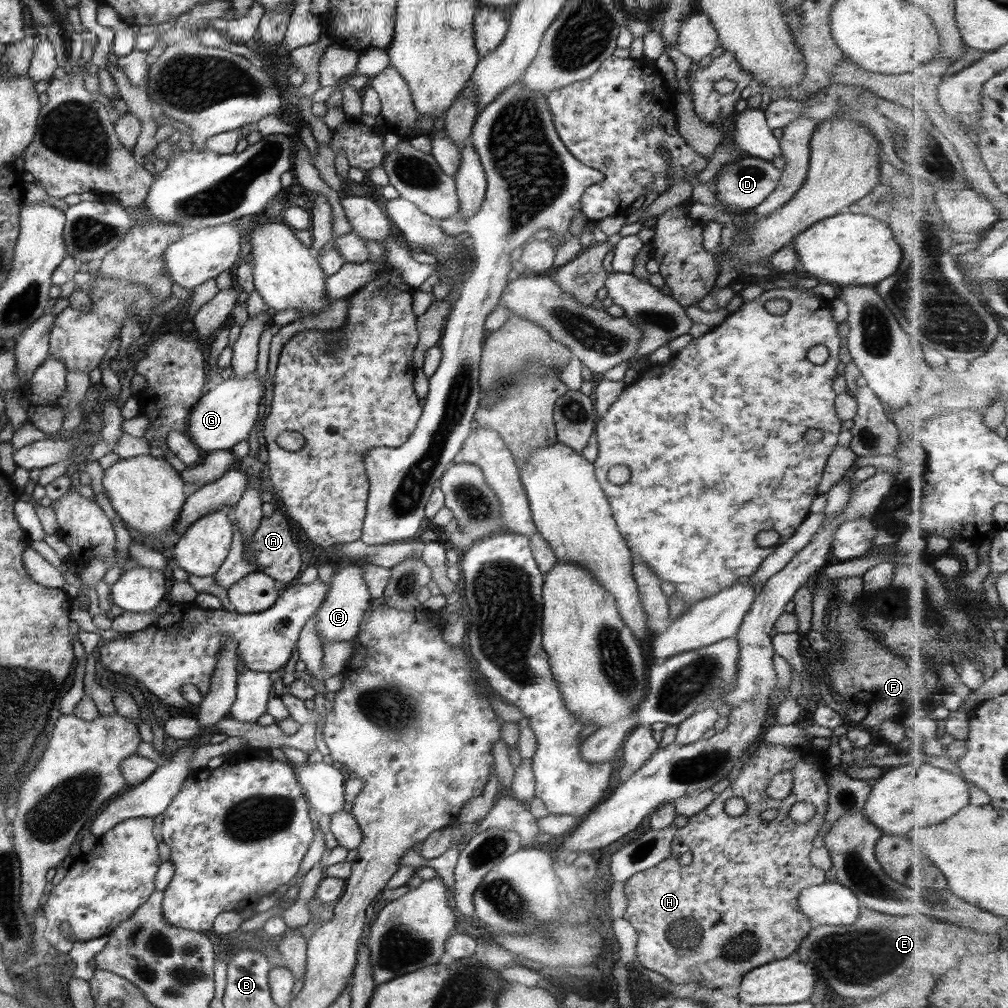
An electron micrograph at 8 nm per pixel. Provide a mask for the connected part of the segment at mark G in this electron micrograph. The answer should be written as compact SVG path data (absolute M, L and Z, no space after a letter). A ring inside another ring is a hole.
M255 370L245 378L235 378L231 375L228 379L223 379L213 389L206 389L192 406L186 422L187 437L202 453L230 450L237 445L237 442L249 436L249 431L255 424L259 412L262 393Z

